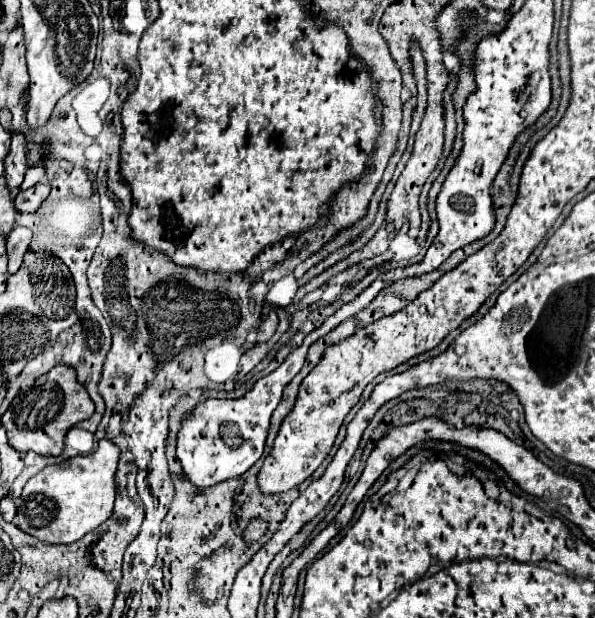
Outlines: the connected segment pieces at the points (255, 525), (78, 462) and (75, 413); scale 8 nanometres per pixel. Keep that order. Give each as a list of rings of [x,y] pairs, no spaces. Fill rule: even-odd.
[[[256,518],[256,520],[250,520],[248,522],[248,528],[242,532],[242,538],[246,544],[252,544],[256,540],[260,540],[268,530],[268,522],[262,520],[262,518]]]
[[[100,440],[96,452],[72,456],[32,476],[18,500],[18,528],[46,544],[70,544],[98,528],[104,520],[108,520],[108,516],[112,516],[118,456],[120,450],[116,444],[110,440]]]
[[[58,364],[48,374],[36,378],[34,386],[28,392],[22,392],[12,400],[10,408],[2,416],[2,426],[6,428],[12,448],[20,452],[32,450],[44,456],[58,456],[64,448],[66,432],[92,414],[94,402],[90,400],[86,388],[76,380],[74,368]]]

